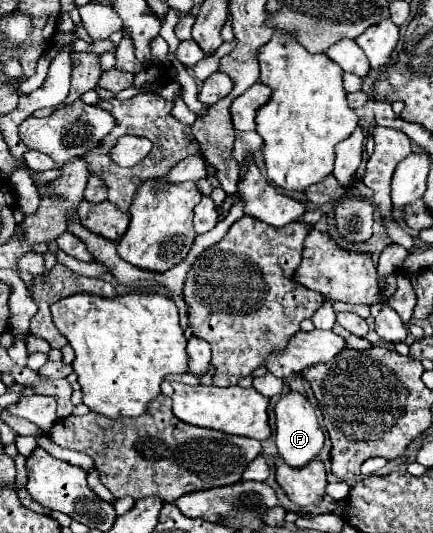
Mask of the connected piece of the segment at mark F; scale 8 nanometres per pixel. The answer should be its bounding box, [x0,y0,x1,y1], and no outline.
[275,392,325,468]

